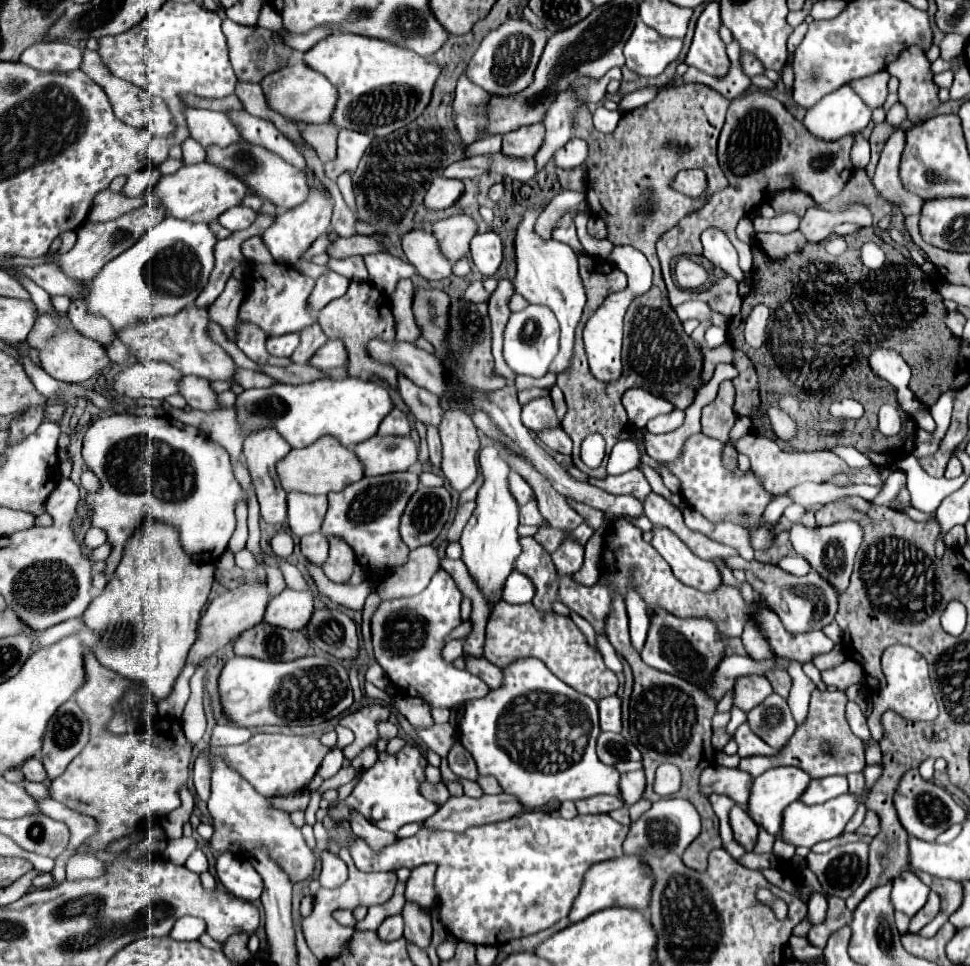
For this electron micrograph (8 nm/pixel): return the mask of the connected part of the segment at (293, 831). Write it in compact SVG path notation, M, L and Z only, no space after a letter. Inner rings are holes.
M210 746L202 748L200 752L206 756L210 768L212 768L212 790L208 798L208 810L212 814L212 824L214 824L214 836L210 838L210 844L218 852L226 850L240 850L248 852L258 844L264 844L270 852L270 856L286 868L288 876L292 882L306 882L314 874L314 864L318 858L314 852L306 846L302 832L290 822L290 816L282 810L276 810L270 806L270 802L260 796L234 768L226 764L224 758L218 754L208 752Z

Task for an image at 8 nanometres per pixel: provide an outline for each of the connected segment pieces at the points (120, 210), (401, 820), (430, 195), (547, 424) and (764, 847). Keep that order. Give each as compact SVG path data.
M110 188L102 190L94 202L92 202L92 208L90 208L90 214L88 214L88 220L90 222L108 222L108 220L116 220L132 210L136 210L138 206L146 206L146 196L134 196L134 198L128 198L124 196L122 192L114 192Z
M406 744L400 752L396 752L394 756L388 756L386 752L380 754L378 762L366 770L360 778L360 782L354 786L352 794L338 802L334 808L330 808L330 816L334 822L344 822L348 820L348 812L350 808L358 810L362 816L366 816L370 820L370 810L384 802L384 808L386 808L386 814L380 822L376 822L382 830L386 832L396 832L400 826L408 824L408 822L416 822L416 824L422 824L426 822L440 806L432 800L426 800L424 796L420 796L418 792L418 786L425 780L424 770L428 764L425 756L412 744Z
M434 178L428 192L426 192L426 206L432 210L444 210L452 206L464 192L464 182L462 180L450 180L450 178Z
M550 396L536 398L522 406L522 424L530 428L536 436L548 428L560 428L560 418Z
M758 825L758 827L759 827L758 839L753 852L756 854L772 852L772 848L776 840L776 837L767 833L762 828L762 826Z

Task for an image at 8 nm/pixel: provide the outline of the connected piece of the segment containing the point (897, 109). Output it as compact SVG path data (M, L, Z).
M896 103L887 112L886 120L892 124L892 126L900 126L900 122L907 117L907 111L903 105Z

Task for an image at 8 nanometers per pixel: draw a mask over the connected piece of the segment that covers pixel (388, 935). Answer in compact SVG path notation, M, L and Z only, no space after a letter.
M402 914L388 916L388 918L380 924L380 928L378 928L380 938L386 940L386 942L398 940L398 938L402 936L402 932L404 932L404 918L402 918Z

